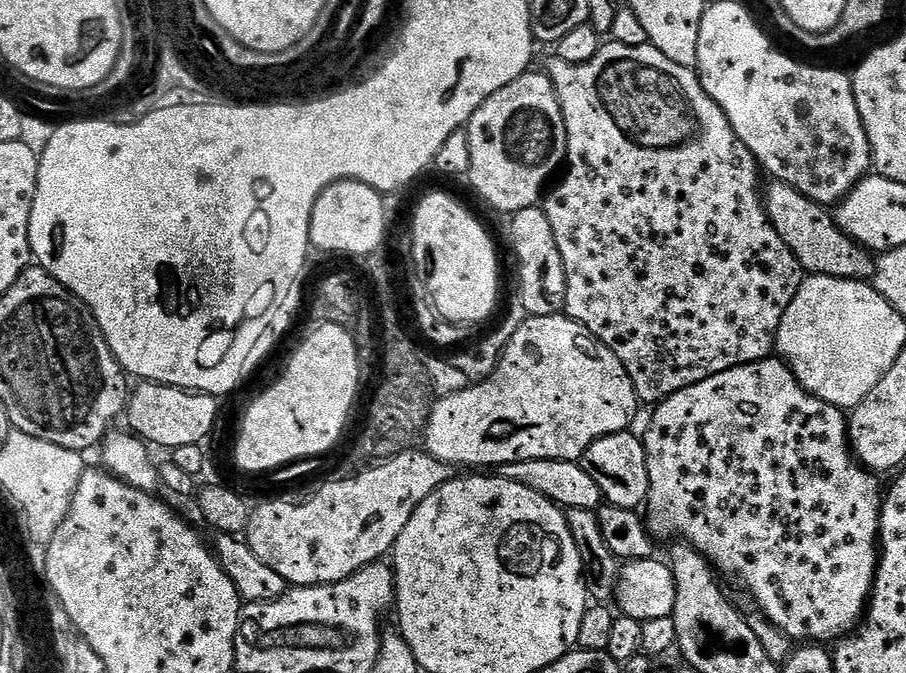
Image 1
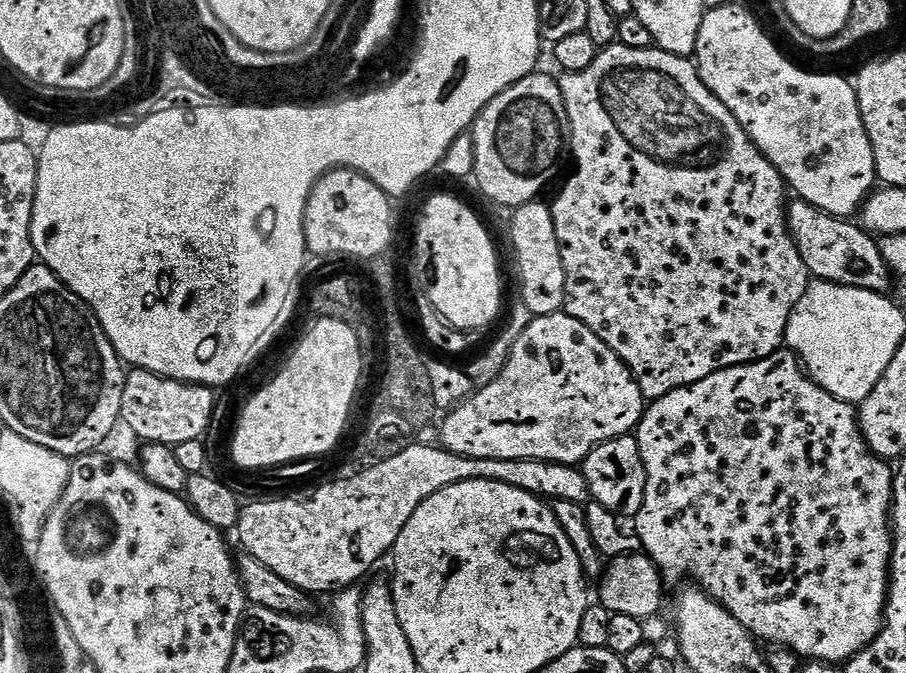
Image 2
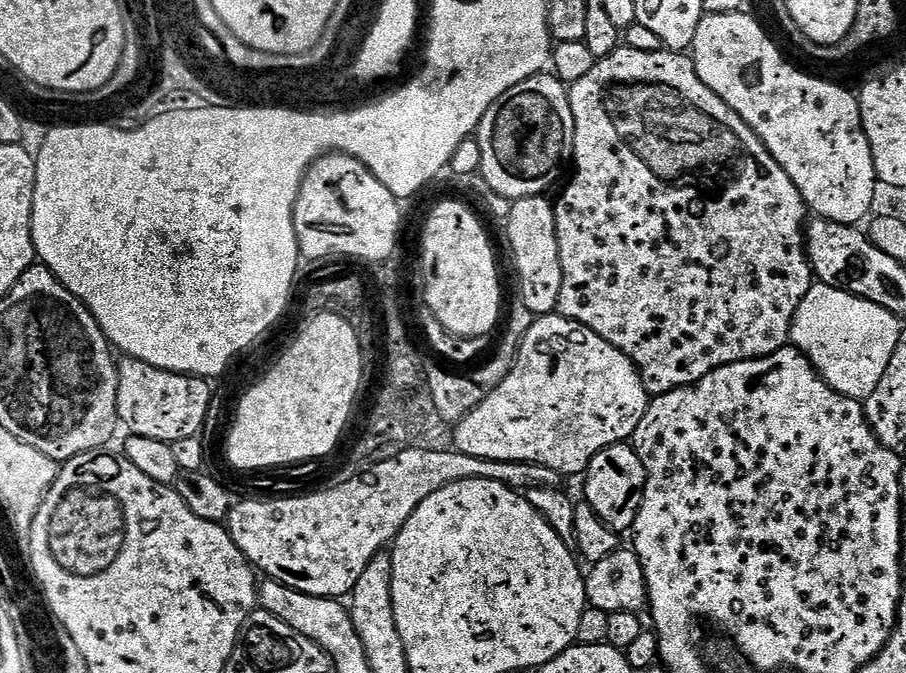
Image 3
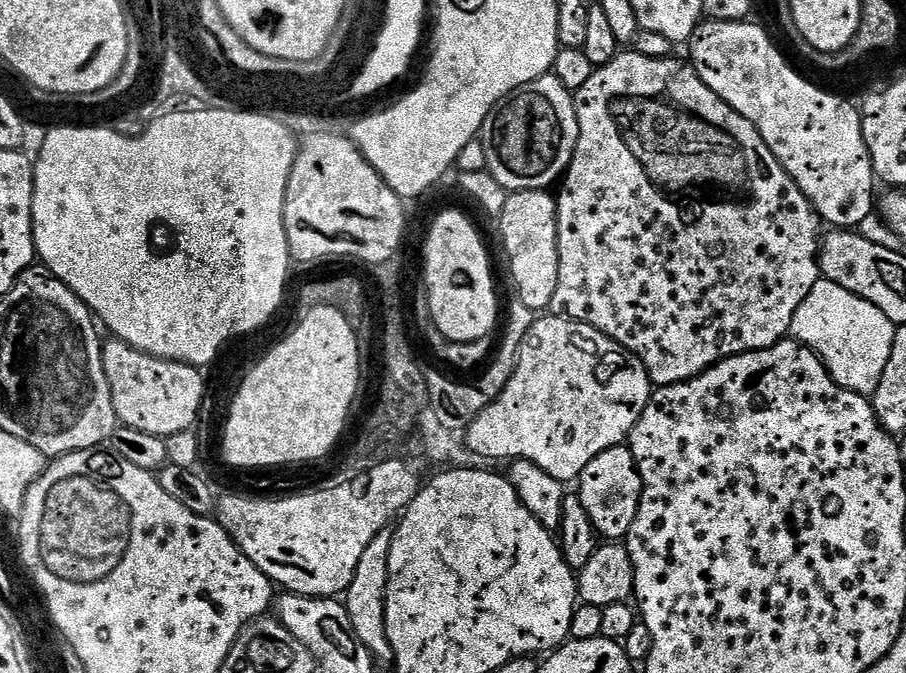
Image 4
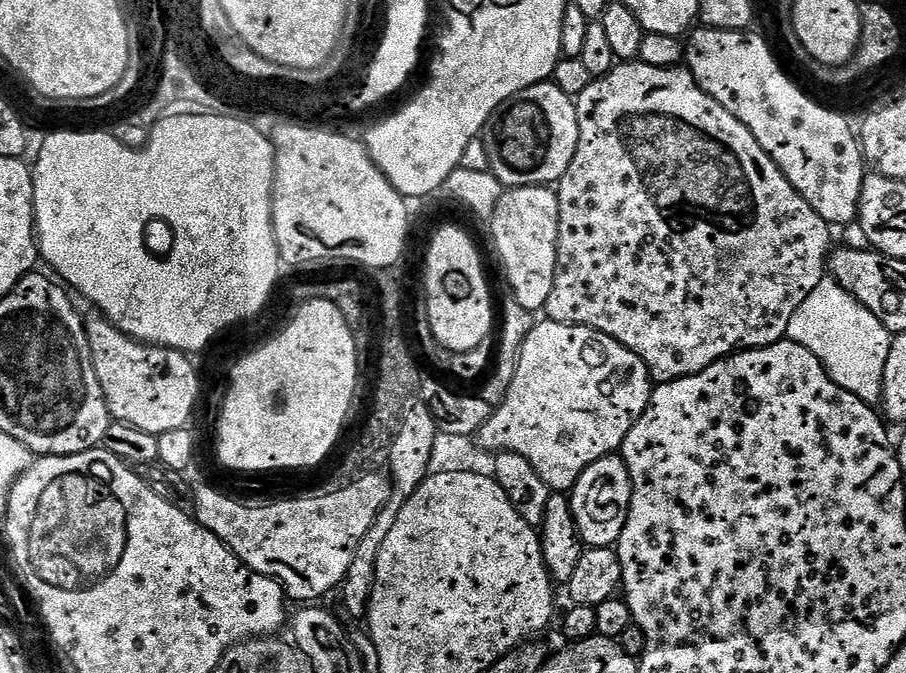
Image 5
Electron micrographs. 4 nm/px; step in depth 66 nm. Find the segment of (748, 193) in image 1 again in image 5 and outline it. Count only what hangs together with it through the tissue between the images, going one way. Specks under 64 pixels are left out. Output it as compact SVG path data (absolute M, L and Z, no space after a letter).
M620 62L605 76L592 79L590 86L586 86L575 101L578 150L574 150L574 162L570 162L566 174L558 181L556 197L560 203L560 221L556 281L542 309L543 315L556 326L581 324L614 338L644 359L644 365L656 384L665 384L677 376L693 376L725 356L750 348L765 348L785 339L794 310L806 302L814 286L826 279L833 229L813 210L810 202L794 190L784 171L773 162L770 154L766 154L766 150L762 150L758 138L754 138L748 127L734 118L726 106L706 94L684 66L663 68L639 62Z

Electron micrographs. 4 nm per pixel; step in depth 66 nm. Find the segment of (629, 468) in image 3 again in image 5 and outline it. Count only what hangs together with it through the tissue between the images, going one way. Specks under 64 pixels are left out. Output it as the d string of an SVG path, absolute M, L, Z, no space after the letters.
M623 455L603 456L576 480L570 489L572 513L581 541L589 548L611 548L619 541L632 505L632 478Z

